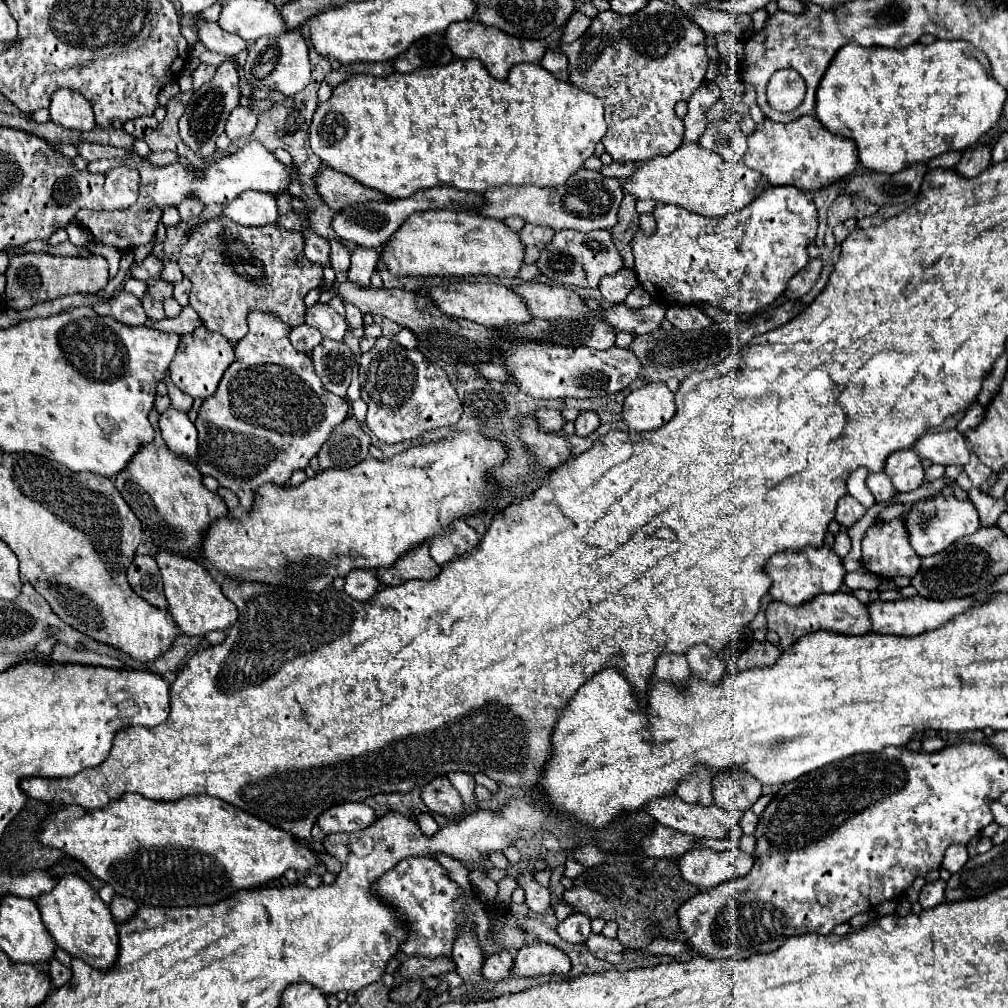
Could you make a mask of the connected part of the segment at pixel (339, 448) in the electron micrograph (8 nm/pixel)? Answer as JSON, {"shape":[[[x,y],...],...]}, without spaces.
{"shape":[[[345,419],[335,427],[333,435],[319,449],[319,455],[317,455],[319,467],[321,471],[331,467],[337,467],[337,469],[353,467],[367,457],[369,445],[371,445],[371,439],[361,429],[359,421]]]}

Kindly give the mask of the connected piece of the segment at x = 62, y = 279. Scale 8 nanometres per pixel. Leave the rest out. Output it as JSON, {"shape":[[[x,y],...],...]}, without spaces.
{"shape":[[[17,253],[7,267],[7,303],[13,309],[29,309],[71,293],[97,293],[109,281],[107,261],[99,255],[61,257],[53,253]]]}

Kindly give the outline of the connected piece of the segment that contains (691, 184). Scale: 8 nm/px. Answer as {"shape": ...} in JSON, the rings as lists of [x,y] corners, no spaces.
{"shape":[[[699,143],[681,145],[671,155],[659,155],[639,163],[639,169],[623,185],[623,189],[639,201],[653,199],[661,205],[679,205],[705,217],[735,213],[753,203],[753,199],[767,187],[765,177],[745,167],[745,163],[725,161],[721,155],[703,149]]]}

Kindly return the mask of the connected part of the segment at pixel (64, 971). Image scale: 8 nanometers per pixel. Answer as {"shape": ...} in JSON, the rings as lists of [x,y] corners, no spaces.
{"shape":[[[57,959],[49,961],[49,977],[55,987],[63,987],[71,979],[71,969],[61,965]]]}

